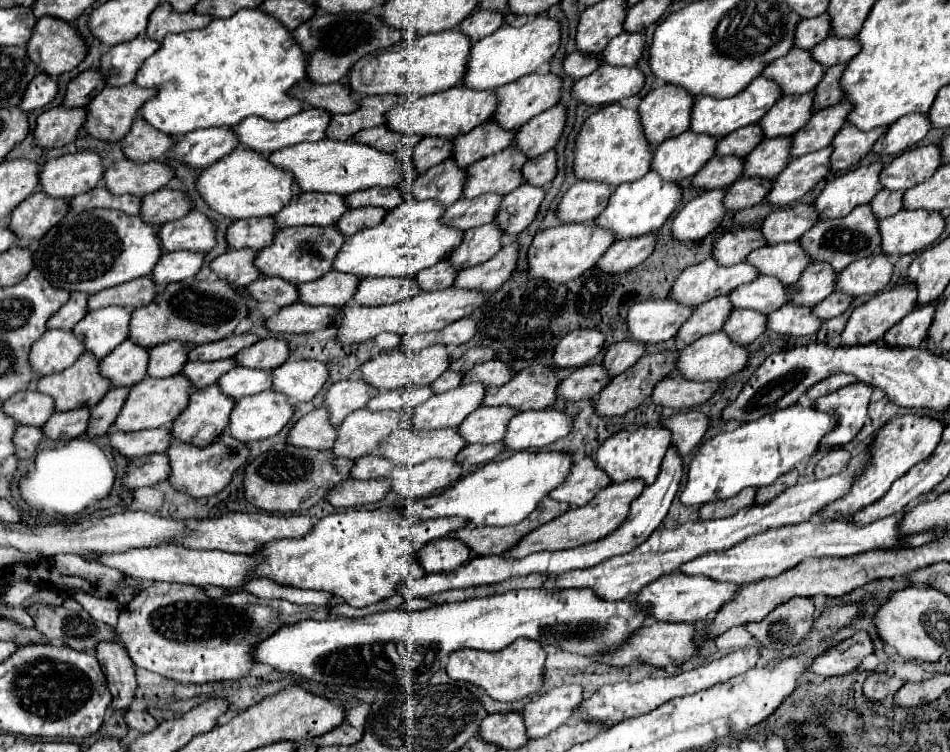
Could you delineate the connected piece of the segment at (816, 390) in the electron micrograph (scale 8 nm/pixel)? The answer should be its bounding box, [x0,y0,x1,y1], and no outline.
[806,374,858,400]

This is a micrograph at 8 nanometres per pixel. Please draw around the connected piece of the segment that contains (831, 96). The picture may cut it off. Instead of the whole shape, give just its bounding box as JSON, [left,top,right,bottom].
[814,64,846,108]

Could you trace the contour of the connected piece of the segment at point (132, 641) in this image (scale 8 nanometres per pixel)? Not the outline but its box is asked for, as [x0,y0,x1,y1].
[118,582,326,682]

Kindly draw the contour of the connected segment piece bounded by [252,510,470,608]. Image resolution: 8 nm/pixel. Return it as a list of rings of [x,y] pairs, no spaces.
[[[348,510],[348,512],[324,516],[302,538],[282,538],[282,540],[272,540],[266,546],[260,546],[254,552],[254,556],[260,556],[262,562],[254,566],[252,576],[254,578],[266,576],[278,584],[296,586],[296,588],[324,590],[342,598],[346,604],[354,608],[378,604],[394,596],[398,584],[412,578],[412,574],[414,578],[420,578],[424,574],[424,570],[418,568],[416,560],[410,556],[412,552],[416,552],[420,546],[424,546],[430,540],[444,538],[462,526],[470,526],[470,522],[462,522],[462,518],[436,518],[430,522],[412,522],[412,526],[408,526],[408,522],[410,518],[394,518],[394,514],[386,514],[386,510]]]

